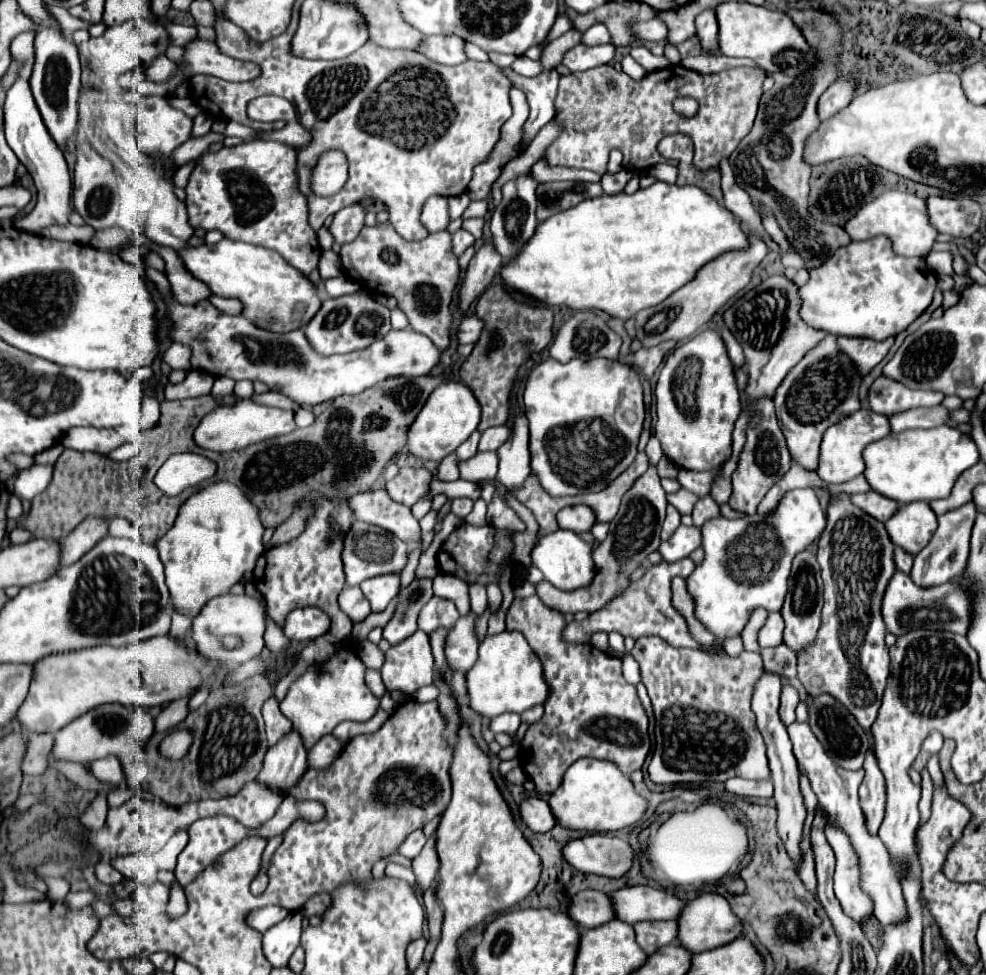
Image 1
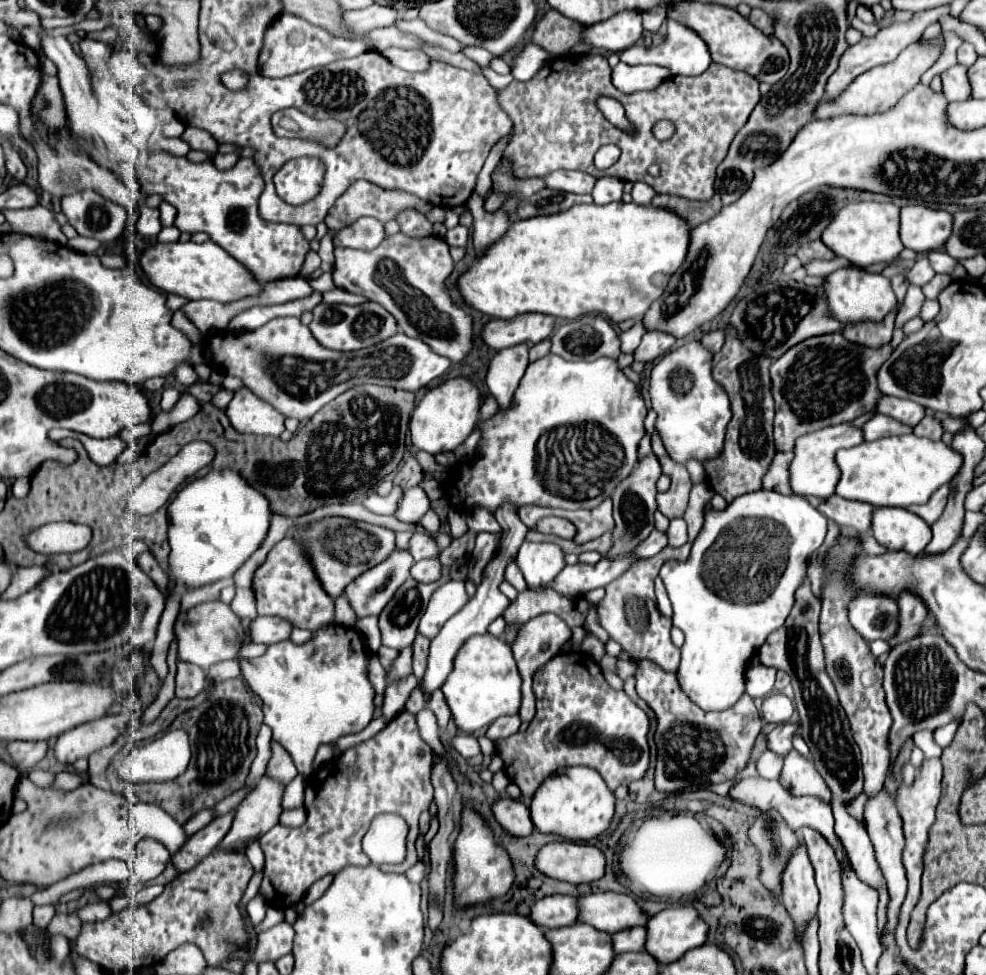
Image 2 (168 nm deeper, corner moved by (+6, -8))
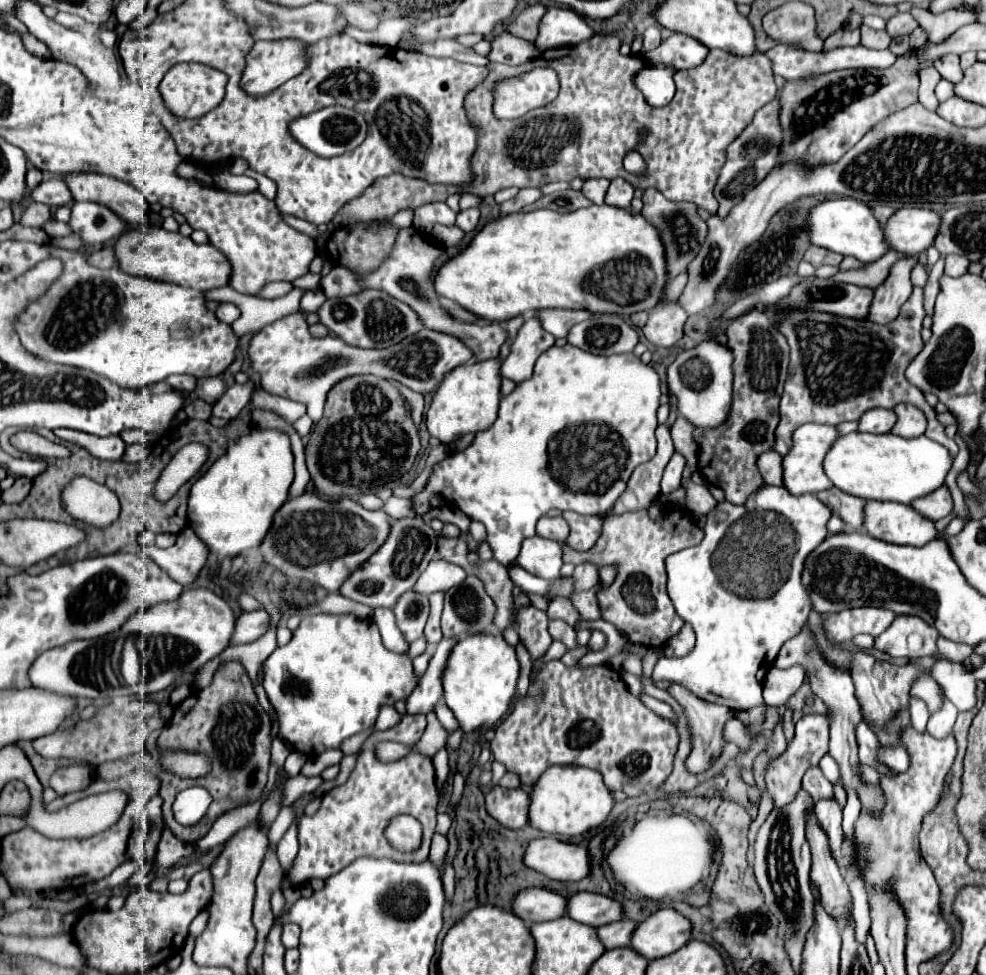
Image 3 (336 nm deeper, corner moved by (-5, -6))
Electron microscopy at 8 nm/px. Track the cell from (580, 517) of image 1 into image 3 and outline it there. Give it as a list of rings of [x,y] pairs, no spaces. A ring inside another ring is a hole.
[[[541,517],[535,531],[539,537],[563,541],[563,537],[567,537],[567,523],[563,517]]]

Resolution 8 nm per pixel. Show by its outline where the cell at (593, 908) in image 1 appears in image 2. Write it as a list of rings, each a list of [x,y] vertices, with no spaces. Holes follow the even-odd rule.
[[[570,895],[542,897],[532,905],[530,917],[544,929],[574,925],[578,921],[578,899]]]

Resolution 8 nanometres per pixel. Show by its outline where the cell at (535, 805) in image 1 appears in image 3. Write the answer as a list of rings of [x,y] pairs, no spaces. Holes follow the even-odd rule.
[[[499,785],[485,795],[487,813],[507,829],[527,825],[527,801],[529,795],[523,789],[503,789]]]

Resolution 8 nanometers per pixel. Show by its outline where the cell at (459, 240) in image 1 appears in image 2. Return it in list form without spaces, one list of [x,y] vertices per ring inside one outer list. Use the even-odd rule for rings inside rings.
[[[458,225],[454,229],[448,229],[446,235],[444,235],[444,241],[450,245],[450,247],[466,247],[466,241],[468,241],[468,229]]]

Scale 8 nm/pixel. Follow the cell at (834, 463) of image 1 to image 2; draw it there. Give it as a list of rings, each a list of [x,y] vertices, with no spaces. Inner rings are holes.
[[[840,423],[834,427],[826,427],[808,435],[802,435],[796,441],[794,461],[790,465],[790,483],[792,491],[798,495],[814,495],[814,497],[828,497],[834,495],[836,485],[840,481],[840,467],[836,463],[836,453],[842,447],[856,447],[864,443],[862,429],[854,427],[852,423]]]

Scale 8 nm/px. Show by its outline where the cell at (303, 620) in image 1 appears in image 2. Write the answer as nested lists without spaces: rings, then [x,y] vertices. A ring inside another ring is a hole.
[[[258,617],[250,625],[250,639],[254,643],[264,643],[264,645],[274,645],[280,641],[290,639],[294,625],[286,619],[280,617]]]

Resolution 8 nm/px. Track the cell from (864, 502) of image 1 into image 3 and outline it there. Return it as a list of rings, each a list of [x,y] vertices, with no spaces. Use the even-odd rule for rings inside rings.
[[[835,487],[817,493],[817,499],[823,501],[831,509],[831,513],[841,517],[847,529],[857,531],[863,527],[863,499],[853,495],[843,495]]]

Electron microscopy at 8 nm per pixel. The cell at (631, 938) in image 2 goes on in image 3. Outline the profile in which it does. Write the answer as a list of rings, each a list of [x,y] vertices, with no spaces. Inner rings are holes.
[[[621,919],[597,927],[597,937],[605,945],[605,949],[627,947],[631,941],[631,929],[635,929],[635,923],[629,919]]]

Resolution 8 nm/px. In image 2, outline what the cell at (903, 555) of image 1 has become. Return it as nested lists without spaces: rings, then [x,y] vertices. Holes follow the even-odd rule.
[[[858,534],[858,538],[860,539],[863,552],[870,555],[881,555],[886,552],[886,548],[878,544],[874,537]]]

